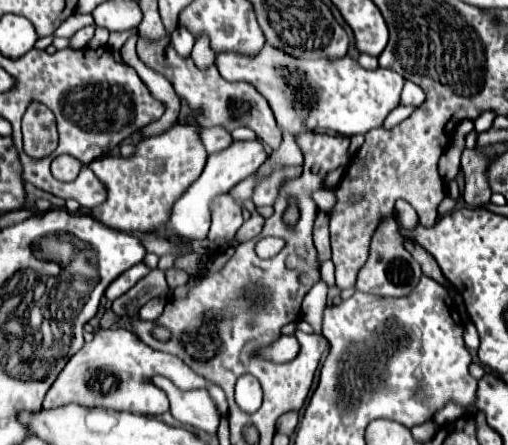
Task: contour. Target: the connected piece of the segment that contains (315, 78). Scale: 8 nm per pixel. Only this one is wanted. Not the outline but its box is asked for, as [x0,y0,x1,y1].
[217,46,403,176]

